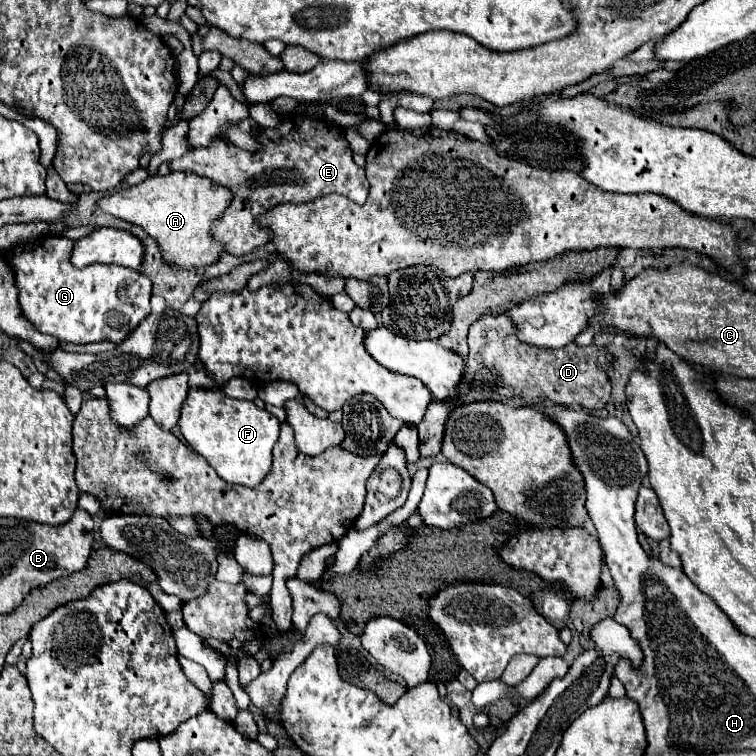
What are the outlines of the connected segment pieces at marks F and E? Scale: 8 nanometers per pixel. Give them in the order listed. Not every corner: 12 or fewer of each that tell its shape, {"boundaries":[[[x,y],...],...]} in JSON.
{"boundaries":[[[190,389],[182,437],[230,485],[270,473],[280,423],[252,401]],[[298,113],[168,163],[232,191],[226,253],[264,247],[256,217],[370,185],[342,127]]]}

